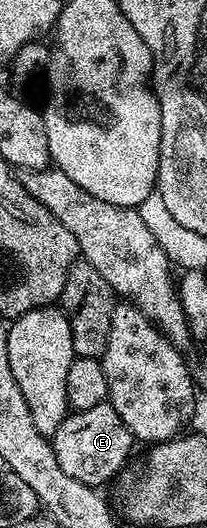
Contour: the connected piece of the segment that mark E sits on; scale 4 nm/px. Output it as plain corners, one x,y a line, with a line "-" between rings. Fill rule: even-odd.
108,402
98,404
94,408
86,408
69,413
68,417
62,420
58,429
50,435
52,451
54,456
58,456
58,464
62,467
62,472
74,480
78,480
87,486
103,487
103,482
108,482
124,466
124,461
128,458
128,453
134,447
132,433
126,428
122,416

